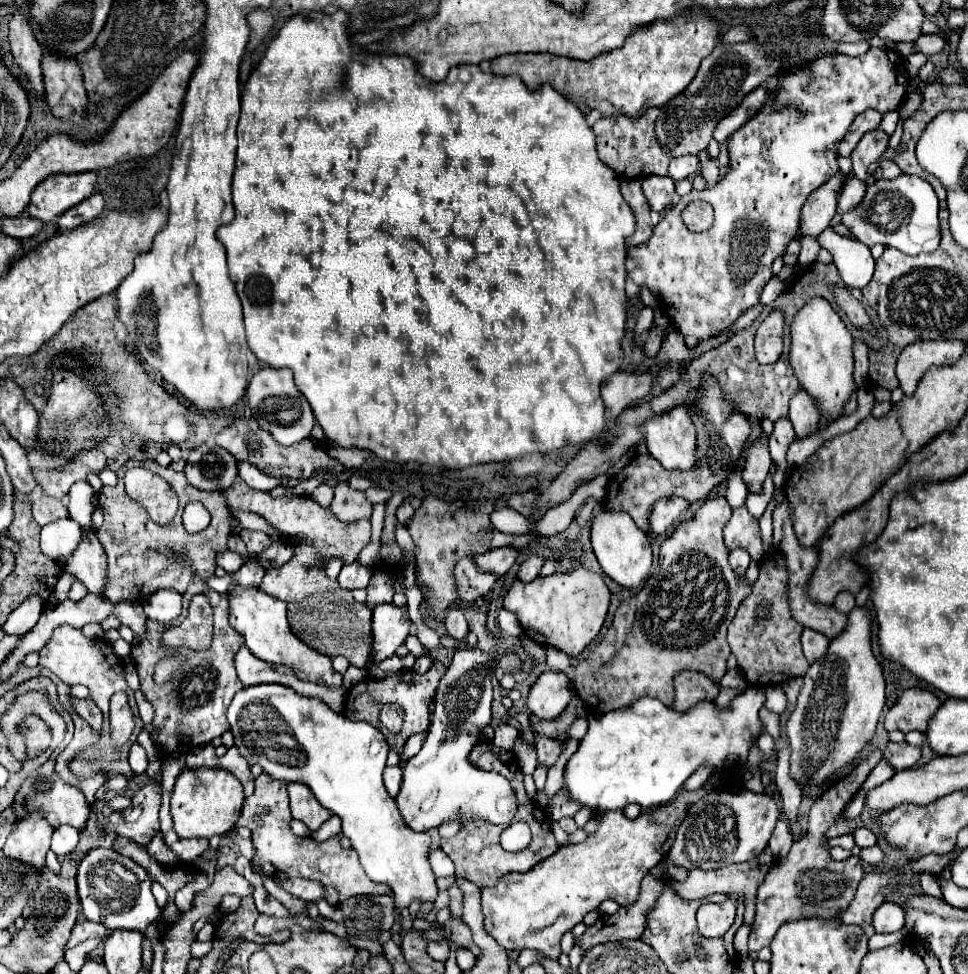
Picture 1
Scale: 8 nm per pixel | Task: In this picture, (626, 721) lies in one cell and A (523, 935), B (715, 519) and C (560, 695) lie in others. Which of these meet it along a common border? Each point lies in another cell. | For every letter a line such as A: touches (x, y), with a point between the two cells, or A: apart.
A: touches (664, 804)
B: touches (633, 701)
C: apart

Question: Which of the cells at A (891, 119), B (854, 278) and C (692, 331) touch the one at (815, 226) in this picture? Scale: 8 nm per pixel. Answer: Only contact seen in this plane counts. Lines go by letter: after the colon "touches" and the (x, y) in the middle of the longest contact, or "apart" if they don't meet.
A: apart
B: touches (822, 231)
C: touches (806, 200)

